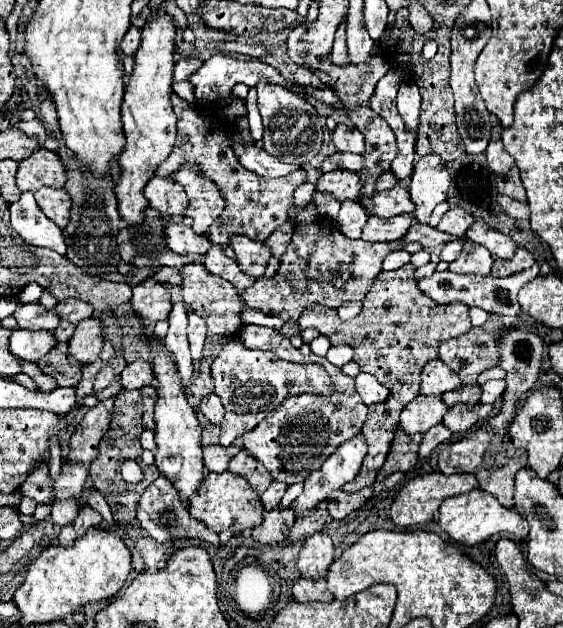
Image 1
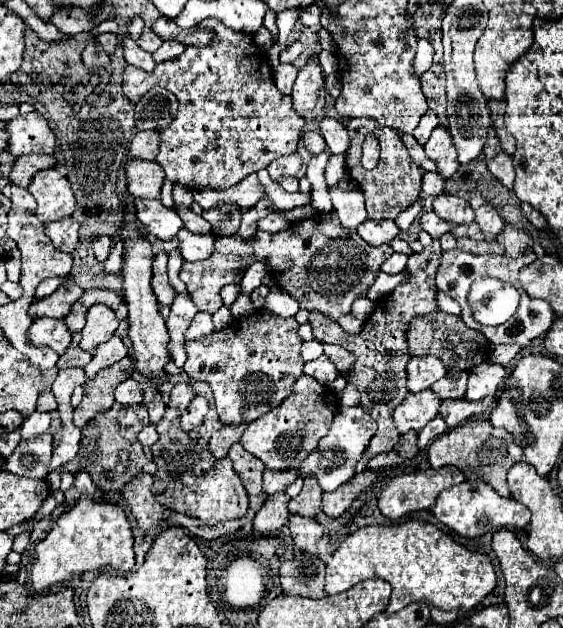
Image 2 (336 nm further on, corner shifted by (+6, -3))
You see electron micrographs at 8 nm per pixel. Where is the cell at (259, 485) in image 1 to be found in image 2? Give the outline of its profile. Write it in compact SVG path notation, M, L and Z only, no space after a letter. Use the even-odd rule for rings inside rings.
M235 443L229 449L229 459L233 461L235 471L241 477L247 493L259 495L261 493L261 475L265 471L265 465L261 461L257 461L257 457L247 453L239 443Z

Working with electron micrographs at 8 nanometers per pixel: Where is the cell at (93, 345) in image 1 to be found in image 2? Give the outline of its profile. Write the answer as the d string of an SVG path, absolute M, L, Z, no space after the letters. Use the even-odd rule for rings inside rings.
M107 305L89 307L87 323L81 331L83 339L81 339L79 347L91 353L101 341L107 341L109 337L113 337L117 325L119 325L119 319L115 317L115 311L109 309Z

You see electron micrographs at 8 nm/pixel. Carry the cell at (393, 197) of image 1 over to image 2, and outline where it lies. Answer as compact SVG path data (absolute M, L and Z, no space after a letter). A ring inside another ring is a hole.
M431 211L431 213L423 213L419 225L421 225L421 229L427 231L433 239L439 239L441 235L445 235L445 233L449 233L453 227L457 227L457 223L447 223L447 221L439 219L437 213L433 213L433 211Z

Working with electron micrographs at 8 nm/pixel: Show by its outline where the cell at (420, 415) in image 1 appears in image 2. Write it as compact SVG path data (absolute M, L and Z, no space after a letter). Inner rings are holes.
M433 391L407 393L401 405L395 407L393 419L397 431L403 435L407 431L421 431L433 417L439 415L441 399Z

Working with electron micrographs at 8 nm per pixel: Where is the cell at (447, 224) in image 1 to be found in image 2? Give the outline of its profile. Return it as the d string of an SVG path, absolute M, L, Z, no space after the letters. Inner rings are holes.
M447 193L437 195L433 199L433 211L441 219L451 221L451 223L471 223L475 219L475 213L465 199L455 197L455 195L447 195Z

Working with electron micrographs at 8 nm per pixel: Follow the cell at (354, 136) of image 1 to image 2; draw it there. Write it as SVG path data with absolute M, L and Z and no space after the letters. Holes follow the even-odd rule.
M325 117L319 121L319 129L321 135L325 137L325 143L329 147L331 153L345 153L349 147L349 135L347 129L341 125L341 121L333 119L333 117Z

